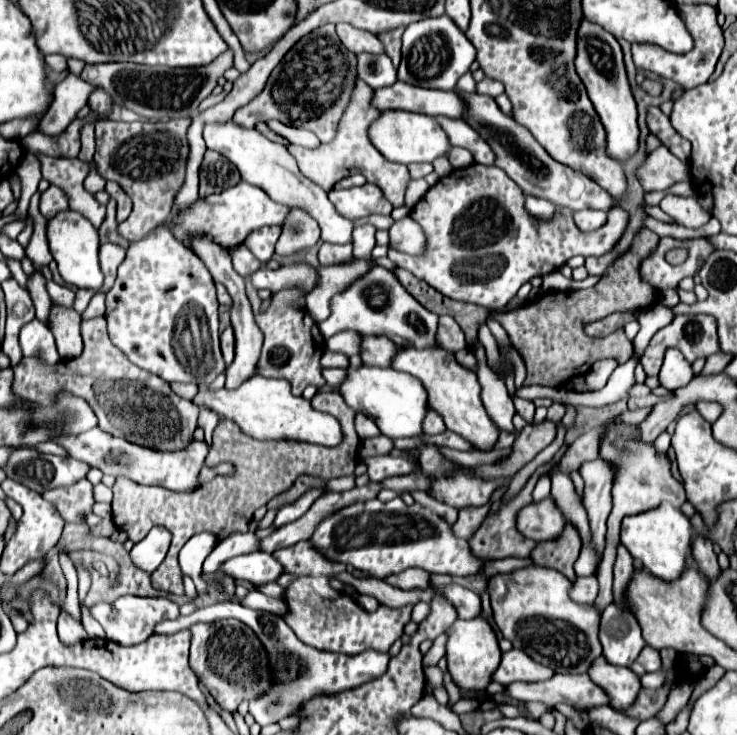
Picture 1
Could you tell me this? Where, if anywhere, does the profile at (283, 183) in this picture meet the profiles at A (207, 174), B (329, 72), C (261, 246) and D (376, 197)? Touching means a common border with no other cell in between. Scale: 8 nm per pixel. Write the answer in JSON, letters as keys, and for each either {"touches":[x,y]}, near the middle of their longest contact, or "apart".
{"A":{"touches":[227,160]},"B":{"touches":[241,125]},"C":"apart","D":{"touches":[337,210]}}

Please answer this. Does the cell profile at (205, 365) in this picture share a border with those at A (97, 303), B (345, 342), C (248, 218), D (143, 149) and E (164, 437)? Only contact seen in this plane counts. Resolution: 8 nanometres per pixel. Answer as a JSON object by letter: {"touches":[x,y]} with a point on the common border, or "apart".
{"A":{"touches":[104,305]},"B":"apart","C":{"touches":[176,237]},"D":{"touches":[146,234]},"E":{"touches":[128,358]}}

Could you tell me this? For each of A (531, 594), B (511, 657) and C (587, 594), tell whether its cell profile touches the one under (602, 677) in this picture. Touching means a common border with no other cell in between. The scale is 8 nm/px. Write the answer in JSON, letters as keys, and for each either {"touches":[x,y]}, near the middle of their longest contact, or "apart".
{"A":{"touches":[592,662]},"B":"apart","C":"apart"}

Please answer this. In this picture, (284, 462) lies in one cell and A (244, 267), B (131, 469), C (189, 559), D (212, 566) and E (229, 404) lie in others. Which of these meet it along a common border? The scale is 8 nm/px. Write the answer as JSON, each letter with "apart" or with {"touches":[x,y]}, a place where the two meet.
{"A":"apart","B":{"touches":[155,485]},"C":{"touches":[188,540]},"D":{"touches":[232,534]},"E":{"touches":[294,440]}}

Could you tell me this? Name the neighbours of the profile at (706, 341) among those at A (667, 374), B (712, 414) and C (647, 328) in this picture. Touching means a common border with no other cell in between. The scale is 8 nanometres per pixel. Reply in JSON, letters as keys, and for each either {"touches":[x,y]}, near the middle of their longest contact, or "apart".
{"A":{"touches":[679,352]},"B":"apart","C":{"touches":[653,335]}}

